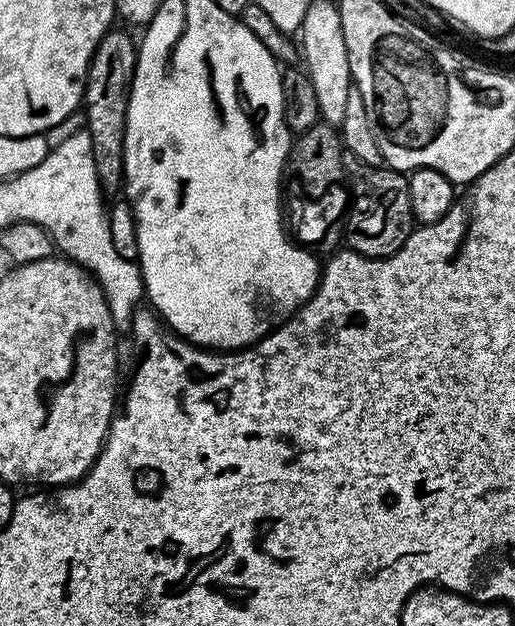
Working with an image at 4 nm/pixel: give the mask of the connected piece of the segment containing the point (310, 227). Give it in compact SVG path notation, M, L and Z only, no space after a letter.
M286 166L283 172L283 186L279 191L279 223L285 228L286 240L302 247L304 251L336 252L345 234L347 218L347 203L346 200L341 200L339 192L338 186L331 186L326 191L310 193L299 179L297 167Z

